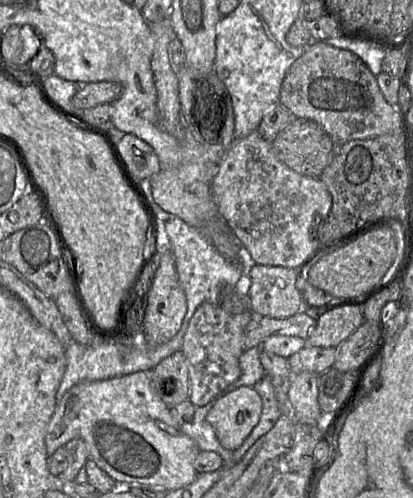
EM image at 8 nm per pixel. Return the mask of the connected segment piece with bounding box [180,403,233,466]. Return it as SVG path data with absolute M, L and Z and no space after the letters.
M212 404L197 407L192 420L181 424L180 429L195 441L200 450L217 452L223 458L225 466L231 466L233 463L233 451L225 449L220 444L215 429L206 419Z

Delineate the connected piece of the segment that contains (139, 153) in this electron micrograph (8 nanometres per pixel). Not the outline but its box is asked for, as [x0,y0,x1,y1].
[118,134,160,184]

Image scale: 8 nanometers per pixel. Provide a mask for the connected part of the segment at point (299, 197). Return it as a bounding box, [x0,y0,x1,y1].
[211,130,332,269]

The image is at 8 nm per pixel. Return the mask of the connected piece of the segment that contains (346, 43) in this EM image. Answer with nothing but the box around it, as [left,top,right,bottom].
[323,36,387,76]

